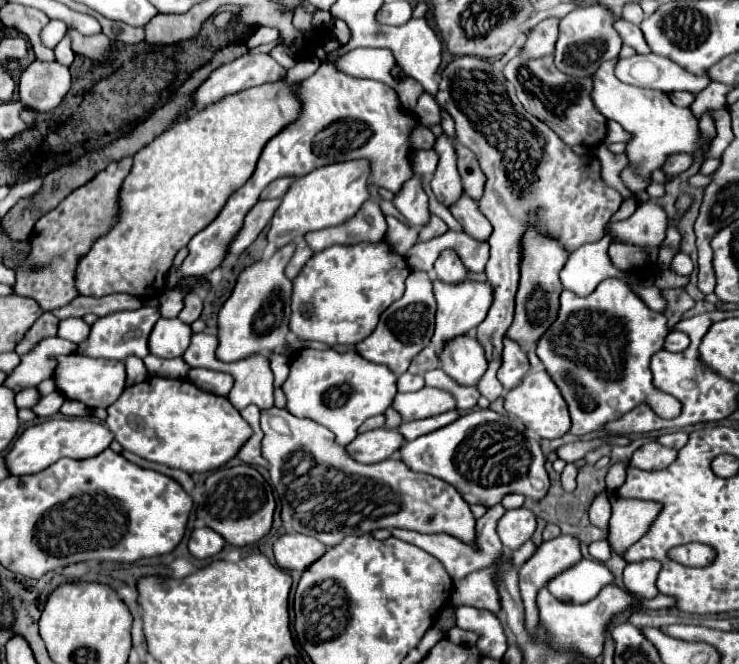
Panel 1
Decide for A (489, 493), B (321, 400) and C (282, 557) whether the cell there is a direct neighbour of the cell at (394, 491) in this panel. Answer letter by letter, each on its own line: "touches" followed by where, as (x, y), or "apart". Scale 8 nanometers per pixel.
A: touches (433, 476)
B: touches (318, 424)
C: touches (307, 534)

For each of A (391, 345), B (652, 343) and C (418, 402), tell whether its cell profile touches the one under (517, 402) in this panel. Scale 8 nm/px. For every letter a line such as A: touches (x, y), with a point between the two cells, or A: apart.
A: apart
B: touches (561, 395)
C: apart

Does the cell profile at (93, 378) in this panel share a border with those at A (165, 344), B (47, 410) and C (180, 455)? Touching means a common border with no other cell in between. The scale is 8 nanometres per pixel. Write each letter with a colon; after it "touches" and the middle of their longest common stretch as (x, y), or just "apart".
A: apart
B: touches (62, 393)
C: touches (117, 398)

